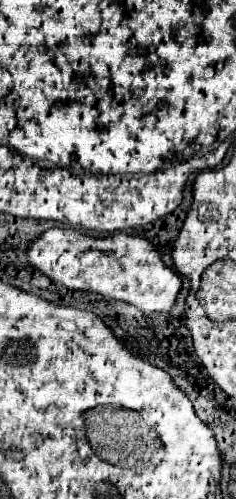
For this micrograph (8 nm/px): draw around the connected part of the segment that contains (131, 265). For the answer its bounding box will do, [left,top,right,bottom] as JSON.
[26,228,182,314]

